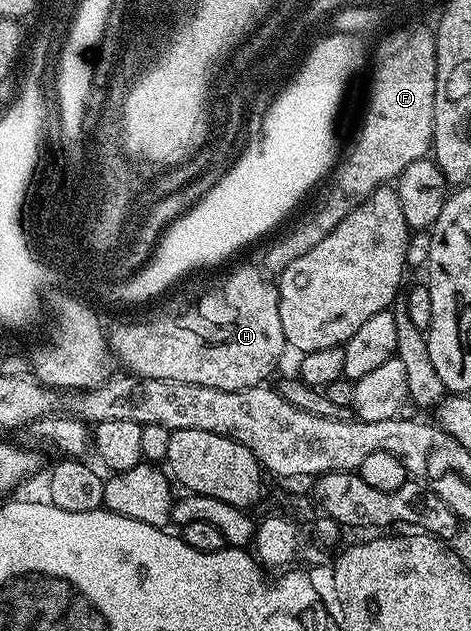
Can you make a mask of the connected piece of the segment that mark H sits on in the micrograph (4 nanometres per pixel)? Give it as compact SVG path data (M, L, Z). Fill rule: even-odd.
M242 265L226 277L215 293L206 293L195 309L179 317L162 317L159 321L138 321L135 325L118 325L108 333L110 352L122 360L123 370L136 377L180 379L180 383L196 383L200 387L216 387L220 391L240 391L263 384L266 376L278 365L288 346L284 327L280 327L280 307L275 282L254 265Z

